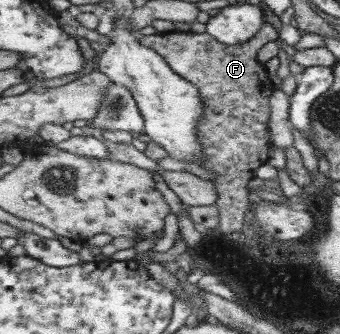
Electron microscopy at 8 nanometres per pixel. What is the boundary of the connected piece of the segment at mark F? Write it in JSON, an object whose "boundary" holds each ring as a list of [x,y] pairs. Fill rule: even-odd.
{"boundary":[[[268,22],[253,40],[238,47],[224,44],[207,31],[199,34],[191,31],[157,32],[157,35],[143,37],[147,47],[157,51],[169,63],[169,67],[202,91],[203,104],[207,105],[202,132],[198,133],[203,143],[203,154],[207,158],[203,168],[216,175],[212,182],[218,193],[214,204],[221,216],[218,232],[227,237],[245,227],[245,215],[252,206],[248,185],[257,175],[257,169],[269,163],[267,122],[271,113],[270,99],[277,90],[258,55],[267,43],[277,39],[279,33]]]}

